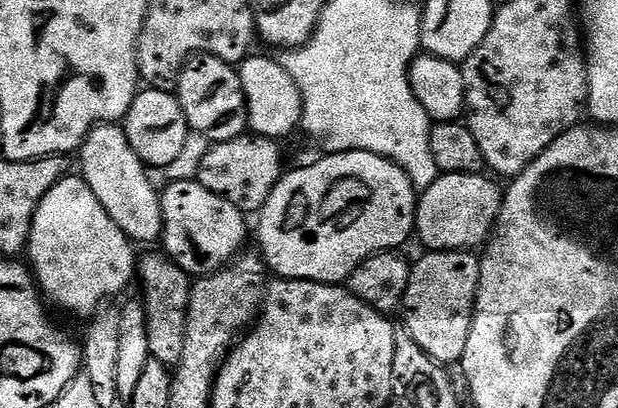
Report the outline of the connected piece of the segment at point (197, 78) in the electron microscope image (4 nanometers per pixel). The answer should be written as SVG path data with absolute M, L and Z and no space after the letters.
M196 55L181 69L175 93L183 108L183 116L187 116L190 131L207 136L210 144L235 140L249 130L247 100L243 96L243 84L236 65L215 56Z

